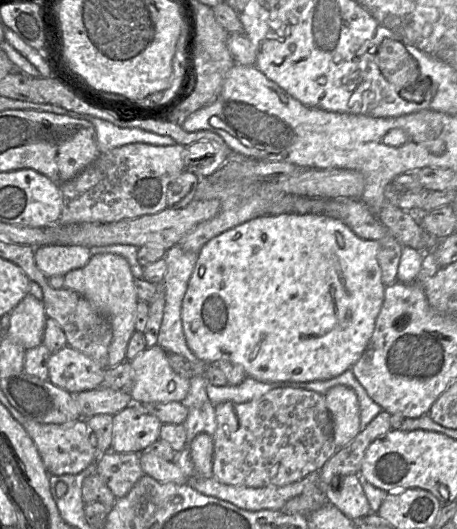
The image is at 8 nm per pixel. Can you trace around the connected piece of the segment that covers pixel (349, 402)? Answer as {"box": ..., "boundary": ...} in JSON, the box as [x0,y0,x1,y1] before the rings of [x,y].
{"box":[324,385,361,448],"boundary":[[[336,385],[326,392],[324,398],[333,421],[334,442],[338,448],[342,448],[351,442],[361,431],[360,407],[357,395],[348,386]]]}

